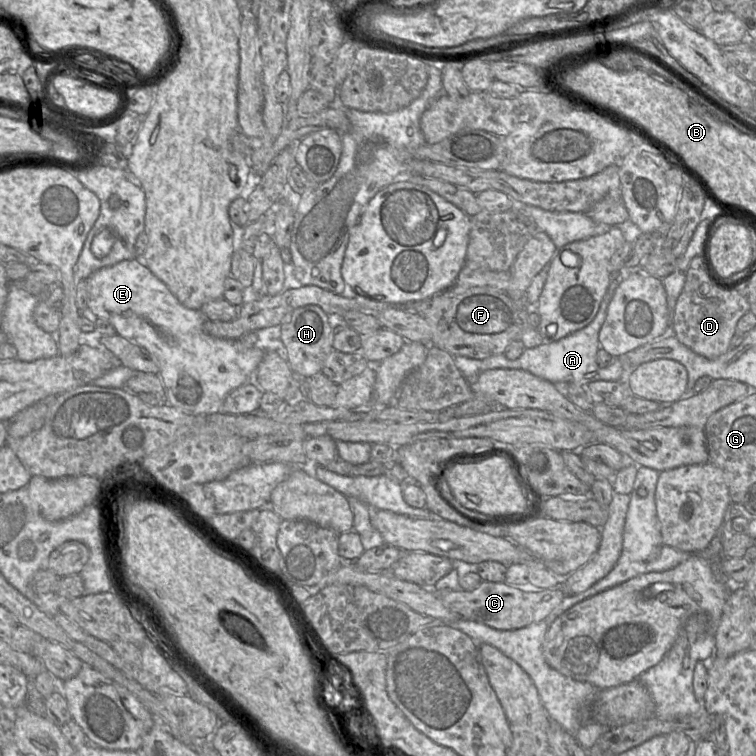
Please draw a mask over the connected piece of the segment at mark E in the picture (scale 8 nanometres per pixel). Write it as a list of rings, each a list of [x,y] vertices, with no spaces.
[[[137,259],[121,261],[94,272],[87,281],[88,312],[93,318],[109,321],[116,334],[145,348],[156,358],[159,373],[167,392],[167,403],[186,413],[207,415],[222,411],[227,395],[247,383],[263,360],[265,351],[245,347],[239,340],[219,339],[204,332],[207,320],[200,310],[183,306],[169,288]]]

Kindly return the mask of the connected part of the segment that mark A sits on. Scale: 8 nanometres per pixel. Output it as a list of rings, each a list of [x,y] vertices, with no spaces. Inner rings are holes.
[[[612,280],[600,304],[595,318],[584,328],[551,343],[543,343],[534,348],[526,348],[516,360],[509,360],[504,354],[494,355],[485,359],[472,359],[463,356],[454,357],[457,368],[461,371],[469,385],[477,382],[478,376],[489,369],[520,369],[539,378],[555,383],[574,383],[586,386],[593,381],[624,381],[624,363],[620,359],[606,367],[598,366],[596,357],[600,348],[599,332],[606,318],[606,311],[619,280]]]

